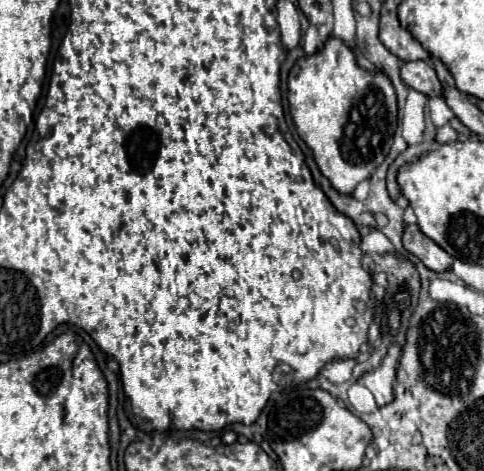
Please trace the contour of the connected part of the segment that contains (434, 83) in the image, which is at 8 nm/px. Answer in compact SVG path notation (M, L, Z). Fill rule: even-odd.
M424 60L404 62L400 68L400 76L406 86L426 94L426 96L442 96L442 86L438 82L438 76L434 68Z

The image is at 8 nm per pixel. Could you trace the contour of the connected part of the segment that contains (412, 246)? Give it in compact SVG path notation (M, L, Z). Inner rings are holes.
M408 224L404 228L402 242L410 254L418 256L434 272L444 272L452 266L454 258L446 250L442 250L438 244L434 244L434 240L424 236L416 224Z

